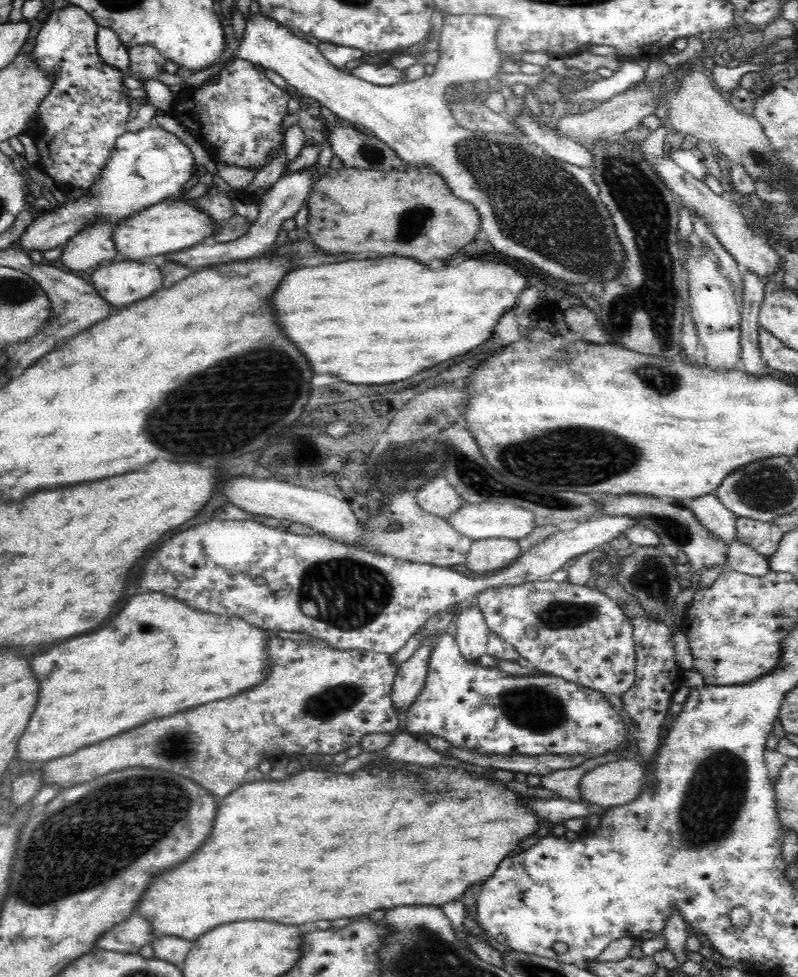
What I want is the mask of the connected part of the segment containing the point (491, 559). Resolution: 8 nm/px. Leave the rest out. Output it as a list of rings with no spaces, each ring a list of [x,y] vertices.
[[[511,538],[473,539],[465,565],[473,574],[486,575],[516,561],[520,550],[519,542]]]

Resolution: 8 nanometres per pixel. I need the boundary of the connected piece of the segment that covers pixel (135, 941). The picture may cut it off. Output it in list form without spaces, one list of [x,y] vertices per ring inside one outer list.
[[[132,914],[128,920],[106,930],[94,944],[94,948],[121,953],[137,953],[145,944],[151,944],[152,922],[142,915]]]

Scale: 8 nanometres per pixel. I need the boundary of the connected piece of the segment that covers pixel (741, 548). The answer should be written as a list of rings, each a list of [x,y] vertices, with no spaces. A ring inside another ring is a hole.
[[[738,538],[729,545],[725,562],[729,570],[752,576],[760,577],[770,570],[768,560],[752,547],[740,542]]]

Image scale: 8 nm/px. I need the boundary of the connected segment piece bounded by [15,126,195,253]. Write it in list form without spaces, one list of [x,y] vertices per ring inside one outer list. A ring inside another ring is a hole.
[[[152,126],[138,132],[126,132],[116,140],[100,176],[94,186],[88,188],[88,193],[75,199],[60,197],[60,204],[55,209],[49,207],[44,214],[35,218],[15,244],[28,253],[64,247],[80,230],[100,220],[98,216],[122,222],[148,206],[174,199],[174,196],[177,198],[182,186],[194,176],[194,167],[190,149],[165,129]]]

